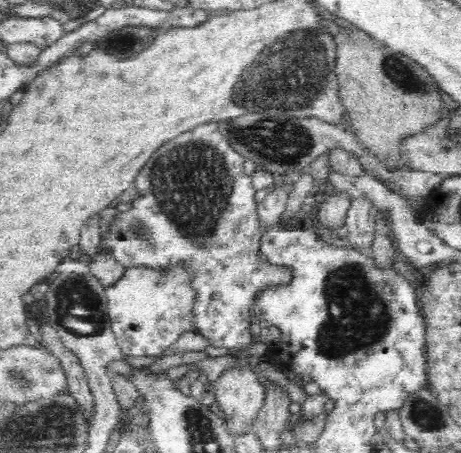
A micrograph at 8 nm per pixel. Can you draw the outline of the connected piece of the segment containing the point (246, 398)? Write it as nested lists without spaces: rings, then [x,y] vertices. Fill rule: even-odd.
[[[247,365],[226,370],[212,383],[215,399],[225,414],[231,434],[242,435],[253,429],[253,422],[265,398],[264,385]]]

